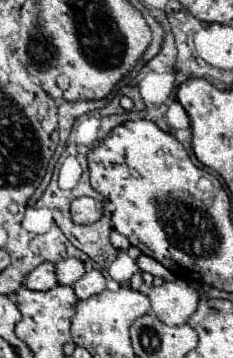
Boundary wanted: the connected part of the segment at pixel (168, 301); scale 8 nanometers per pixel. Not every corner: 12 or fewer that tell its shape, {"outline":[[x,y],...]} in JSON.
{"outline":[[182,279],[150,287],[166,325],[184,325],[200,295]]}

